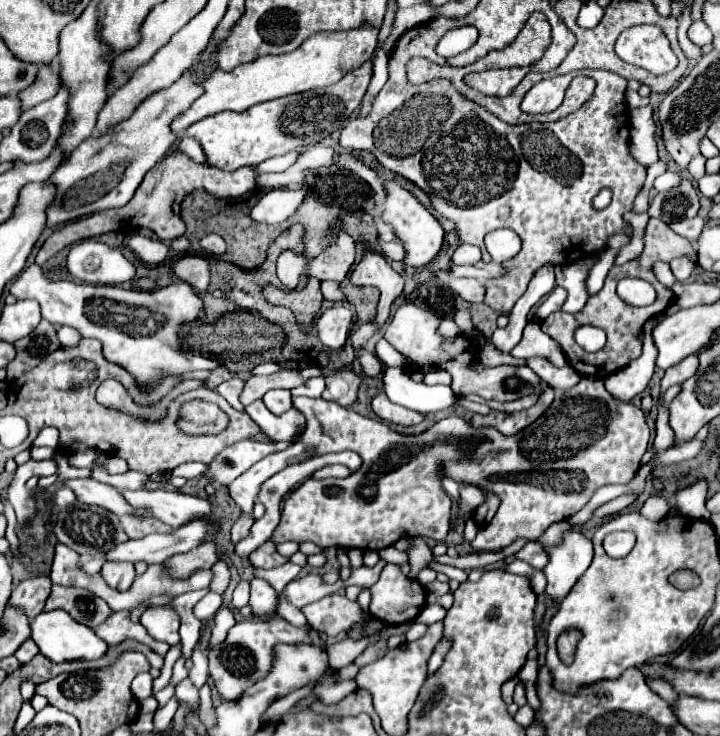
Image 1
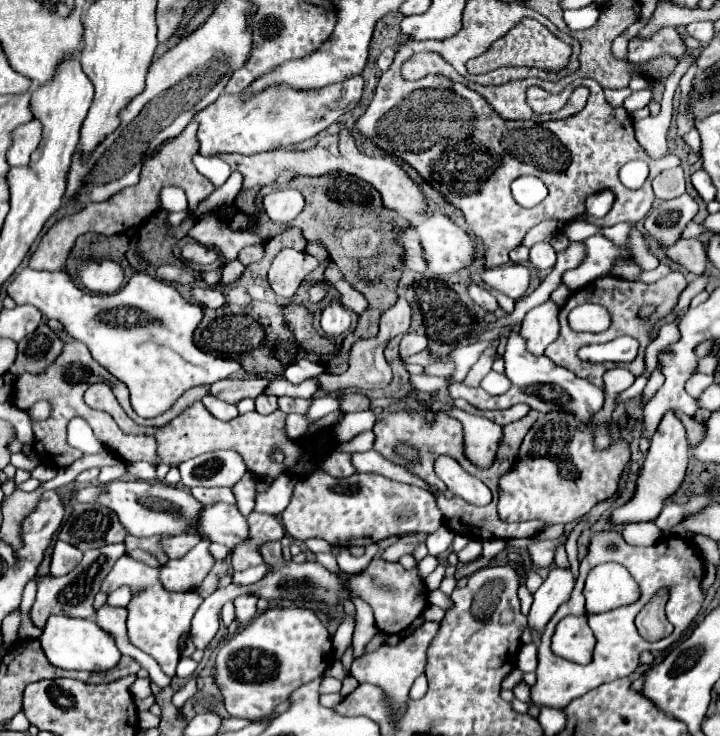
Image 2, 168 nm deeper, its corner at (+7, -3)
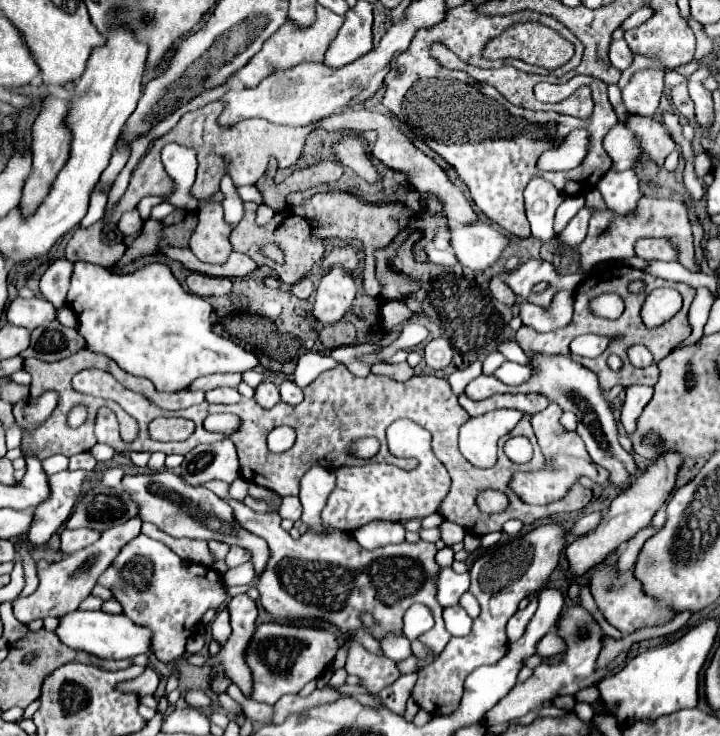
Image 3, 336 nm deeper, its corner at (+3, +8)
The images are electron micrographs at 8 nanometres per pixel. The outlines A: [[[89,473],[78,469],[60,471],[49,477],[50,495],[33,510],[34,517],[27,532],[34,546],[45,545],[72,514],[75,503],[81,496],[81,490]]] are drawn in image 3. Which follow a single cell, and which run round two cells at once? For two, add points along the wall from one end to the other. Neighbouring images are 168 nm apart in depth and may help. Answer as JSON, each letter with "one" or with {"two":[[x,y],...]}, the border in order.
{"A":"one"}

